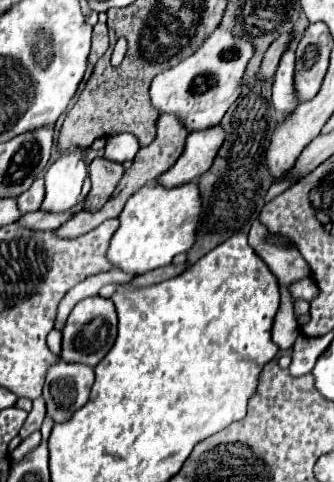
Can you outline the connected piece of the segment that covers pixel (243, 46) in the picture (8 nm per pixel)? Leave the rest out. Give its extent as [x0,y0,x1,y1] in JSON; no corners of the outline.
[150,28,254,132]

